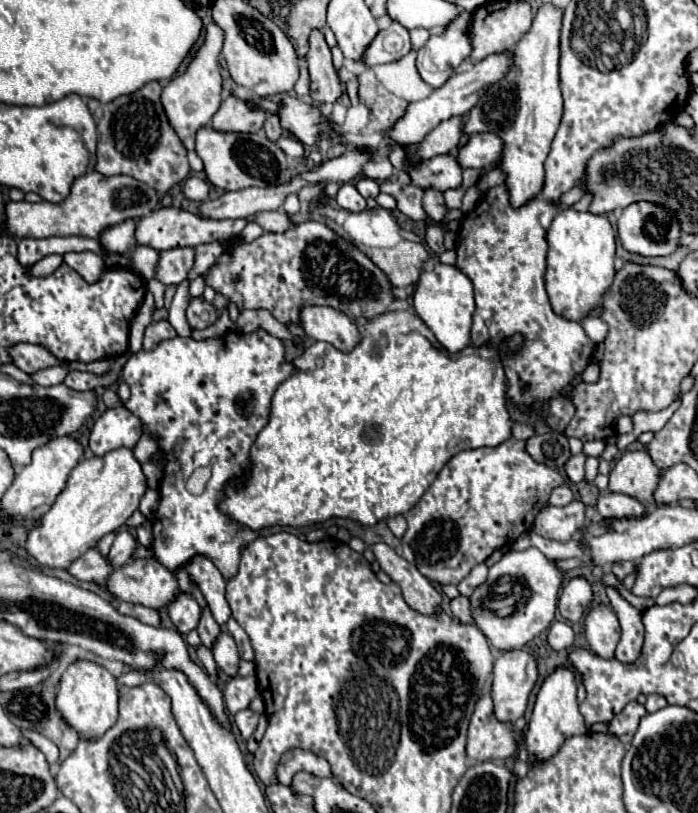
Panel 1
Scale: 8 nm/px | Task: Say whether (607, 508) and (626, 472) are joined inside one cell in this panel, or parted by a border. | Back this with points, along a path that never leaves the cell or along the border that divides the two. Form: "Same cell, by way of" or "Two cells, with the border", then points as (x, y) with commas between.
Two cells, with the border (608, 491), (635, 497), (635, 500), (639, 500), (641, 504), (649, 508)

